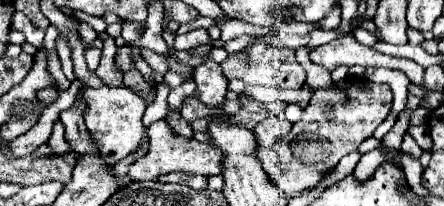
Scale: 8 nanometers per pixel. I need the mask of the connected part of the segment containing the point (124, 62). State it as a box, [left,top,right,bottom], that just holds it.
[116,46,140,72]

